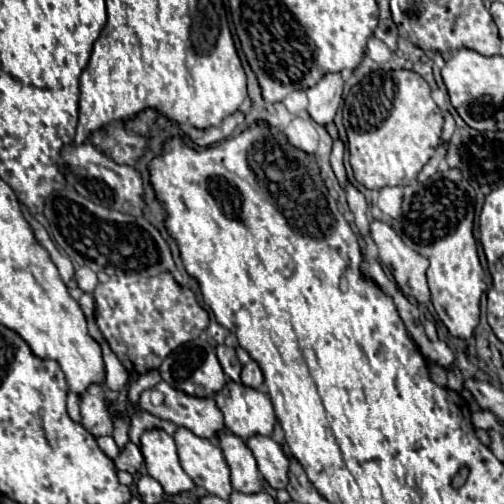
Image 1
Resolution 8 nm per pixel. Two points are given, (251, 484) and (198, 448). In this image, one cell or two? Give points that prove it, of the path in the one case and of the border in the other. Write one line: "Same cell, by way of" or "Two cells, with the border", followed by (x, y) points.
Two cells, with the border (217, 444), (220, 446), (220, 449), (222, 449), (224, 459), (228, 464), (229, 472), (231, 473), (230, 479), (232, 482), (233, 490)

